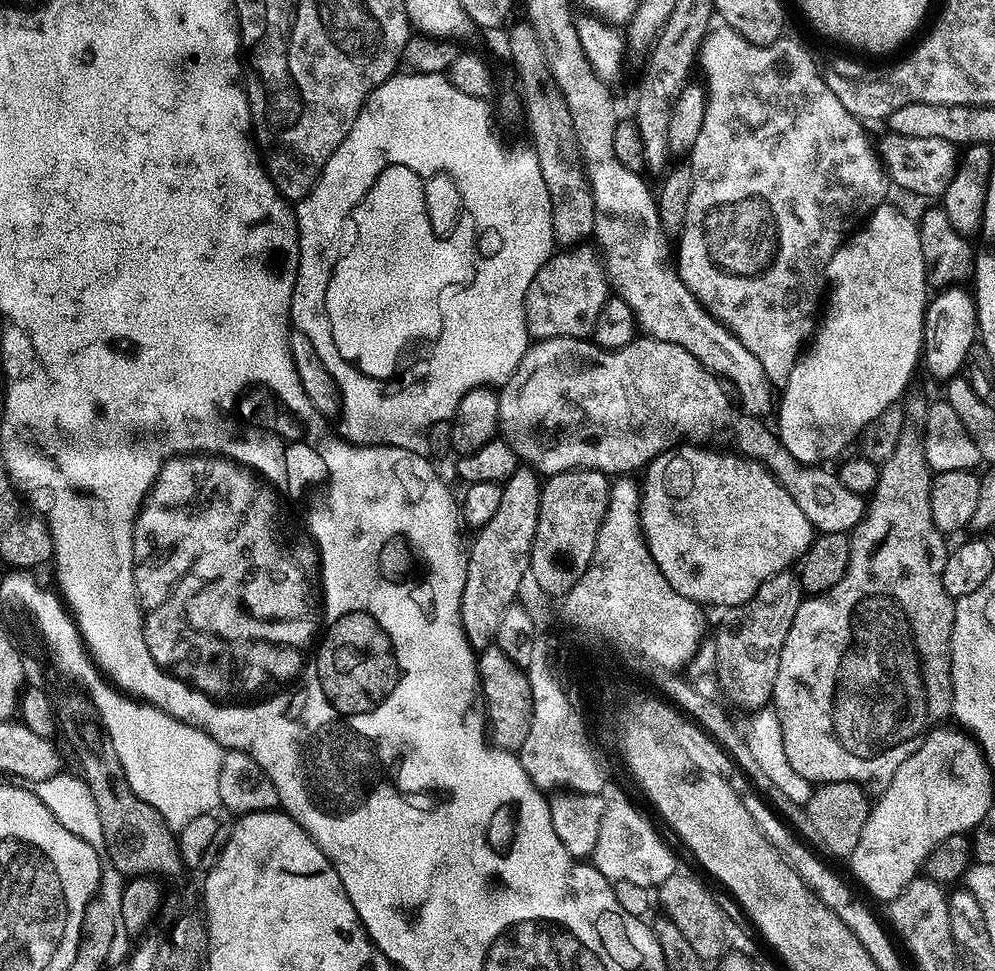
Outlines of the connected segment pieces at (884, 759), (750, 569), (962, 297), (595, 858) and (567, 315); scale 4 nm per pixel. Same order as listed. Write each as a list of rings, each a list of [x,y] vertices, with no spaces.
[[[915,386],[909,387],[906,395],[902,400],[904,410],[904,425],[898,434],[898,440],[894,442],[894,450],[890,450],[890,454],[879,465],[880,477],[876,483],[876,489],[870,493],[870,499],[866,504],[864,517],[859,520],[855,528],[850,533],[852,545],[850,546],[850,562],[846,566],[846,574],[842,574],[842,582],[838,582],[838,586],[834,586],[828,592],[809,595],[807,598],[801,599],[798,610],[794,614],[794,622],[790,622],[790,634],[786,634],[786,642],[782,642],[782,654],[778,658],[778,678],[774,678],[774,690],[772,691],[771,707],[774,709],[774,714],[778,718],[778,722],[782,726],[782,746],[786,746],[786,758],[790,762],[790,766],[794,766],[794,770],[798,770],[798,774],[802,774],[802,778],[812,781],[813,785],[819,786],[829,784],[830,782],[850,782],[851,784],[859,784],[861,786],[869,786],[868,784],[877,784],[877,789],[883,790],[890,782],[890,778],[894,778],[894,774],[898,770],[898,766],[902,766],[902,762],[906,762],[906,758],[910,758],[910,754],[914,754],[914,750],[918,750],[918,746],[922,746],[924,737],[937,727],[941,722],[949,719],[952,711],[952,631],[954,630],[954,614],[956,606],[954,597],[946,594],[946,586],[942,586],[942,570],[946,566],[946,558],[950,551],[949,545],[944,545],[946,540],[945,533],[939,532],[934,526],[934,520],[930,514],[930,486],[932,485],[933,471],[928,467],[926,462],[926,450],[924,449],[924,430],[922,425],[926,422],[926,414],[928,413],[929,397],[926,398],[919,392]]]
[[[677,446],[655,456],[652,463],[647,465],[644,474],[640,497],[640,524],[644,527],[644,541],[648,544],[648,549],[658,570],[662,570],[662,574],[668,579],[670,586],[674,586],[674,590],[678,590],[678,594],[690,598],[701,606],[713,604],[717,610],[723,610],[745,604],[756,593],[758,586],[762,586],[762,582],[774,578],[779,572],[789,571],[803,556],[804,551],[808,549],[814,539],[814,529],[810,518],[806,518],[806,514],[802,514],[798,502],[794,502],[794,498],[790,498],[790,494],[786,494],[786,490],[757,460],[741,456],[735,451],[713,450],[708,446]]]
[[[964,286],[941,288],[929,299],[924,309],[922,364],[939,382],[947,382],[961,375],[966,362],[966,350],[970,350],[970,346],[978,340],[976,302],[973,293],[966,289]]]
[[[609,783],[600,795],[605,803],[590,855],[592,866],[613,883],[628,881],[647,889],[658,888],[678,870],[673,852],[639,810],[630,804],[620,787]]]
[[[591,243],[557,251],[548,257],[538,274],[534,274],[534,282],[530,282],[526,290],[524,317],[529,337],[533,341],[556,339],[559,336],[579,340],[591,337],[598,314],[609,295],[610,285],[601,253]]]

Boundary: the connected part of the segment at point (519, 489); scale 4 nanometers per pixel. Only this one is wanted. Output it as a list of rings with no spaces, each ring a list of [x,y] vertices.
[[[517,466],[514,474],[510,474],[510,478],[502,485],[502,502],[494,513],[494,518],[490,518],[490,522],[486,522],[486,526],[475,533],[476,541],[470,544],[470,551],[467,553],[466,586],[462,590],[460,603],[460,621],[473,649],[483,650],[493,647],[502,622],[502,614],[517,599],[516,591],[523,586],[524,580],[526,584],[526,577],[530,572],[532,543],[538,526],[541,487],[541,477],[532,468]]]

